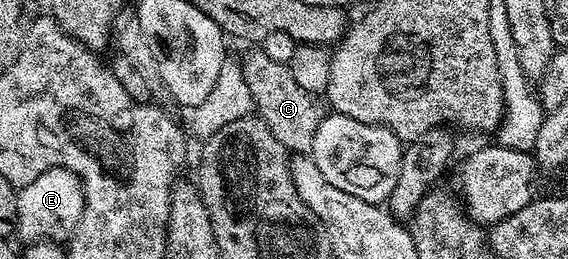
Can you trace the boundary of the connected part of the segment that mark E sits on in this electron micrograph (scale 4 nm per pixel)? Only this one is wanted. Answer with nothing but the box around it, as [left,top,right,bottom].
[16,168,85,242]

